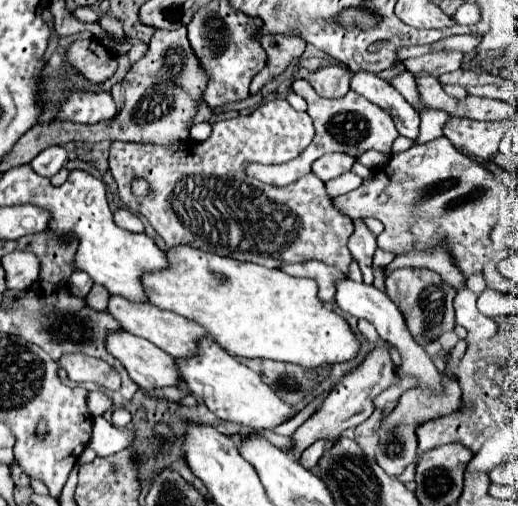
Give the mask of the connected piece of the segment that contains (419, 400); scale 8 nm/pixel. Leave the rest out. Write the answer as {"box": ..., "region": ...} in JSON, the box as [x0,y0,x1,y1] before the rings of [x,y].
{"box":[375,377,461,477],"region":[[[445,377],[443,381],[445,391],[441,395],[431,395],[427,389],[409,389],[407,393],[401,395],[397,407],[379,423],[377,427],[377,435],[379,435],[379,445],[375,451],[375,459],[377,463],[385,469],[387,475],[397,477],[405,471],[405,467],[415,459],[417,455],[417,437],[415,437],[415,429],[431,419],[437,417],[445,417],[455,413],[461,407],[461,387],[457,385],[457,381]]]}

